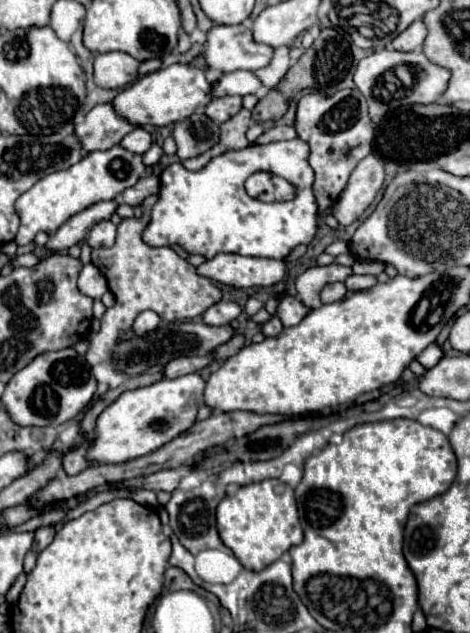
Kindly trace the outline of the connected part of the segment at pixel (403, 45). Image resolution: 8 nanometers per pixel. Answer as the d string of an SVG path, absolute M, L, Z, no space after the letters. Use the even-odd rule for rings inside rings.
M418 18L418 20L414 20L402 34L398 34L396 38L394 38L394 42L392 42L392 46L396 48L396 50L400 50L400 52L420 52L422 50L422 44L424 44L424 40L426 40L426 34L428 34L428 30L426 30L426 26L424 26L424 22Z

